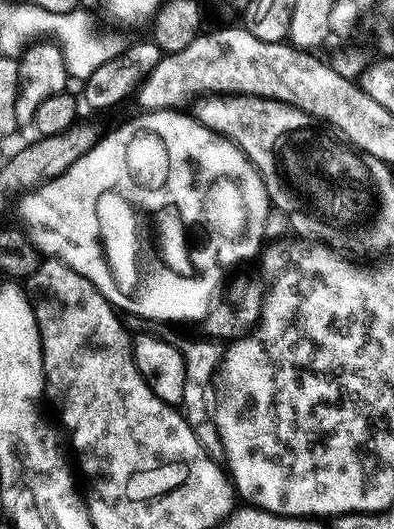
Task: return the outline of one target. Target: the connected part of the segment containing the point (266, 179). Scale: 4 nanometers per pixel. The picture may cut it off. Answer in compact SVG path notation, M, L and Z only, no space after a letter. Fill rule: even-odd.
M212 95L203 97L193 104L192 114L200 125L204 125L218 136L229 139L242 150L247 162L256 167L260 179L266 185L278 180L275 175L273 158L275 143L279 137L311 126L310 115L275 99L260 98L259 95Z

